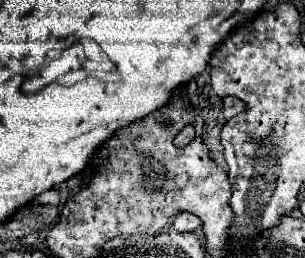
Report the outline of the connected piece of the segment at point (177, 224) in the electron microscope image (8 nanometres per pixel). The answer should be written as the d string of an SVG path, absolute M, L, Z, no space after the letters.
M189 212L177 214L175 222L173 222L173 228L177 232L195 232L195 230L199 230L199 226L201 226L201 220L195 214L189 214Z

